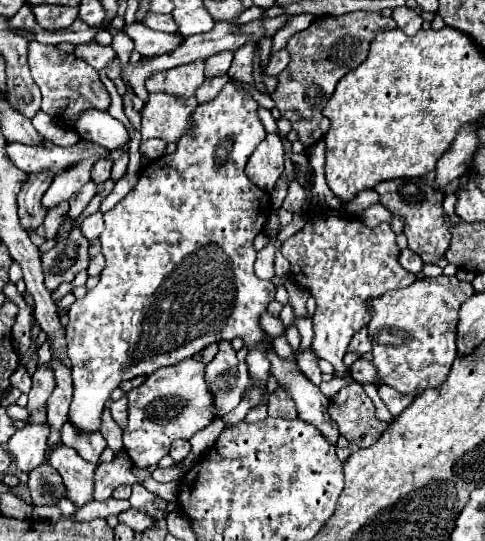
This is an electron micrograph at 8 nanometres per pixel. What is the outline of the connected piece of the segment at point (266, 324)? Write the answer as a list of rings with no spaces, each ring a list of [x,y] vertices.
[[[262,313],[262,315],[260,315],[260,325],[262,325],[262,329],[272,337],[278,337],[284,334],[284,327],[282,323],[280,323],[280,319],[273,317],[270,313]]]

